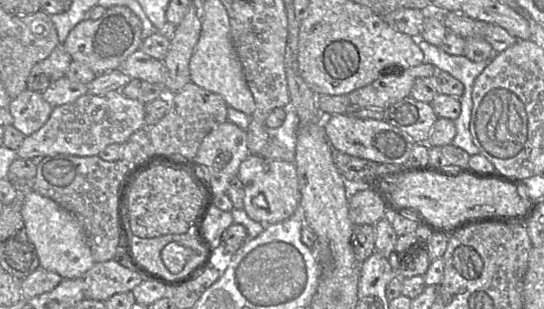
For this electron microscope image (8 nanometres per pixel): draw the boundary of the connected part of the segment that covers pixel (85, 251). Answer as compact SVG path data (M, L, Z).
M34 191L23 195L22 217L27 235L36 248L40 267L63 279L82 278L96 262L80 221L52 199Z

